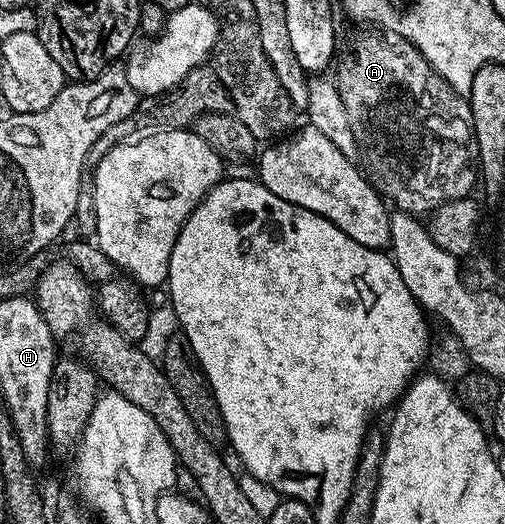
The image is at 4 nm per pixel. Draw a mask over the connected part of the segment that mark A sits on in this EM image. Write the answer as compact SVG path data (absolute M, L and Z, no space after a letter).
M397 35L384 36L358 36L350 44L350 52L346 52L342 56L342 61L338 64L338 76L336 75L336 83L338 86L338 93L344 102L344 110L348 110L348 126L352 126L352 134L354 135L354 142L356 145L357 155L362 155L362 160L366 163L364 165L365 175L368 177L370 183L374 188L395 209L411 214L428 214L442 204L446 204L449 200L465 200L471 195L470 192L474 188L474 183L479 183L479 163L477 138L474 136L473 118L470 112L469 103L459 93L455 92L450 87L449 82L442 76L435 72L434 68L426 61L420 50L414 47L410 41L403 39Z

